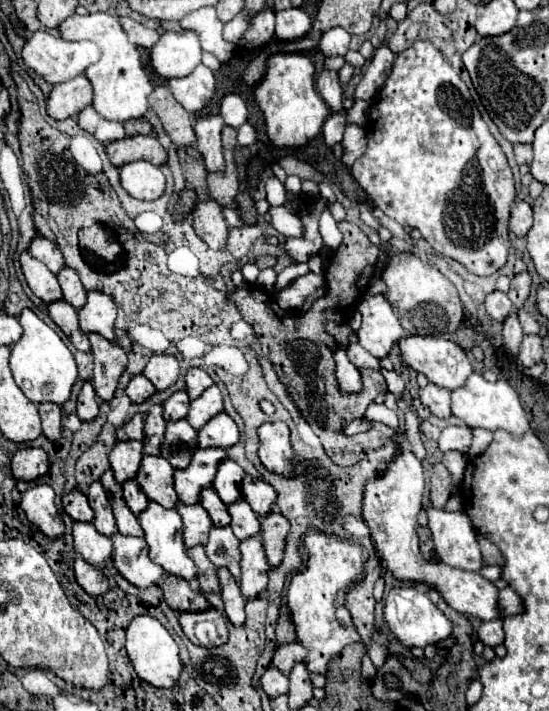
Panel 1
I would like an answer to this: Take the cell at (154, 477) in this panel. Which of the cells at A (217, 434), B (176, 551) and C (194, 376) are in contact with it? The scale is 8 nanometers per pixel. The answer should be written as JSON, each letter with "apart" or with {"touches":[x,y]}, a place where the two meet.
{"A":"apart","B":{"touches":[162,505]},"C":"apart"}

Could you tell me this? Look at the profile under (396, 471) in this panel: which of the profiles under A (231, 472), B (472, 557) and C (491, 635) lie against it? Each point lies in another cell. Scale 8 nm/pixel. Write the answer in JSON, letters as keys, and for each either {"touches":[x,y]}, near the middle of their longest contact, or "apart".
{"A":"apart","B":{"touches":[458,568]},"C":{"touches":[489,620]}}

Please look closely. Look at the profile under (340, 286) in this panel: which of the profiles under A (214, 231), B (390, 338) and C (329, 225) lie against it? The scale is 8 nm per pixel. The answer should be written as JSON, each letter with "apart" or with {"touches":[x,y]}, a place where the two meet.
{"A":"apart","B":{"touches":[359,300]},"C":{"touches":[342,237]}}

